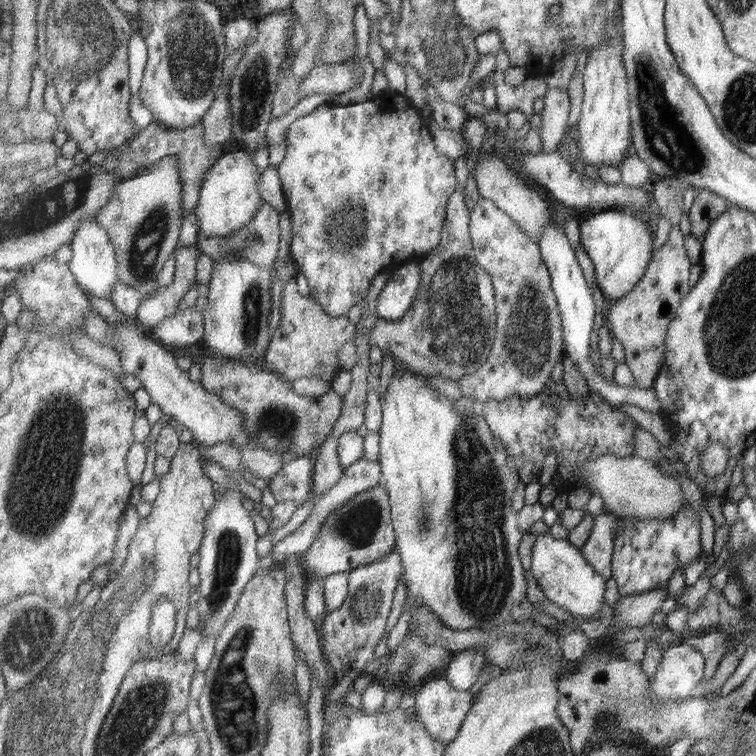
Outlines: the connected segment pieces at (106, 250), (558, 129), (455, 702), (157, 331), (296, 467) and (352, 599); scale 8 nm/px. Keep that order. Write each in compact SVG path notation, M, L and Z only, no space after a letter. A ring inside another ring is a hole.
M88 218L81 224L70 246L73 259L69 266L82 289L93 297L111 301L114 288L119 282L117 248L114 247L109 234L98 224L97 218Z
M563 88L548 89L543 99L543 123L537 130L542 138L543 151L555 152L566 134L571 100L567 90Z
M444 671L432 677L427 683L421 685L416 693L416 713L425 729L441 743L449 744L460 735L460 729L468 714L472 711L475 698L469 691L453 688L452 681L444 674Z
M189 307L162 320L161 324L149 330L149 334L170 350L176 346L195 344L204 338L203 316L204 313L197 308Z
M309 456L291 458L281 471L271 477L270 490L276 503L292 501L299 507L310 499L313 491L314 461Z
M397 548L385 559L361 565L349 573L350 589L345 603L336 611L330 611L319 625L323 651L333 673L341 675L354 668L363 674L368 662L375 659L375 647L385 632L385 624L391 614L393 598L403 573L404 566Z

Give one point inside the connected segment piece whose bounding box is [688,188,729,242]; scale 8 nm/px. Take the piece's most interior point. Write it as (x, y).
(708, 206)

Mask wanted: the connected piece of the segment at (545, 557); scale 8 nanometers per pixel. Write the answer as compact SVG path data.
M539 533L535 545L530 548L532 560L528 567L537 582L547 595L547 600L554 602L559 608L567 610L570 616L598 618L603 596L605 596L605 582L607 578L599 574L589 563L580 548L571 544L569 538L559 539L547 533Z

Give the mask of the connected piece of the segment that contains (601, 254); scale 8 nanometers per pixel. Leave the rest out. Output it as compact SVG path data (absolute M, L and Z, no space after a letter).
M607 209L580 224L581 246L594 267L596 285L605 300L624 299L643 279L654 258L655 236L651 224L629 210Z

